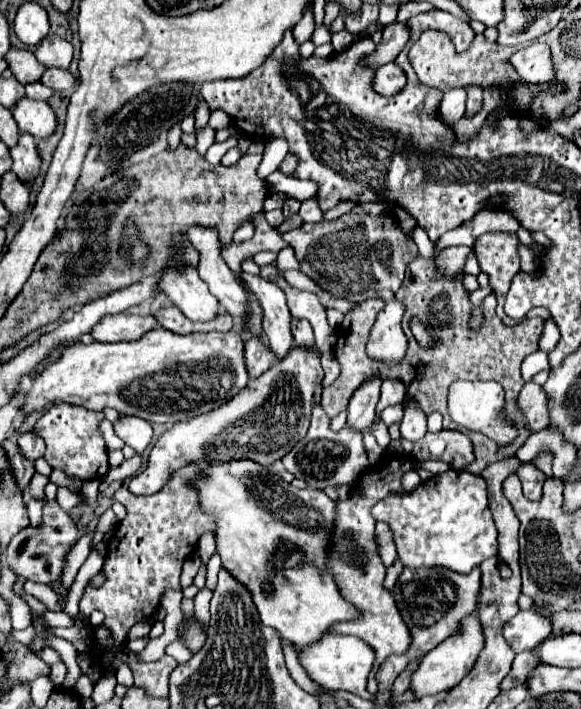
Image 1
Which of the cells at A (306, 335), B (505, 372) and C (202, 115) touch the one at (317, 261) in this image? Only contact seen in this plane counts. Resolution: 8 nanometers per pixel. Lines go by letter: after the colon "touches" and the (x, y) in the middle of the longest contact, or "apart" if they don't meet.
A: apart
B: touches (404, 276)
C: apart

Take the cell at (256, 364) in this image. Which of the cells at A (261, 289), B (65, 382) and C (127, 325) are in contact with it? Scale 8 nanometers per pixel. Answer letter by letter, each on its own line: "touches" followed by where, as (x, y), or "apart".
A: touches (270, 347)
B: touches (245, 361)
C: apart

